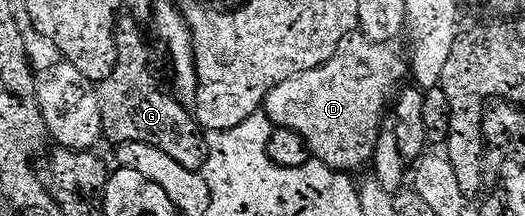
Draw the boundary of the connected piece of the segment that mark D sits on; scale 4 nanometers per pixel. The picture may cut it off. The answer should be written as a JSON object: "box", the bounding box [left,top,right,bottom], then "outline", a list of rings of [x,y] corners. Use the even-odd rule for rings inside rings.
{"box":[262,34,406,174],"outline":[[[364,34],[346,37],[338,46],[334,58],[314,70],[299,72],[286,82],[274,86],[268,92],[262,105],[263,115],[268,115],[277,128],[289,128],[296,131],[308,144],[311,155],[330,166],[335,172],[351,174],[355,168],[366,165],[373,159],[375,146],[382,131],[380,123],[384,120],[384,107],[389,107],[394,89],[401,83],[404,72],[406,76],[405,57],[395,52],[391,43],[376,43]]]}

